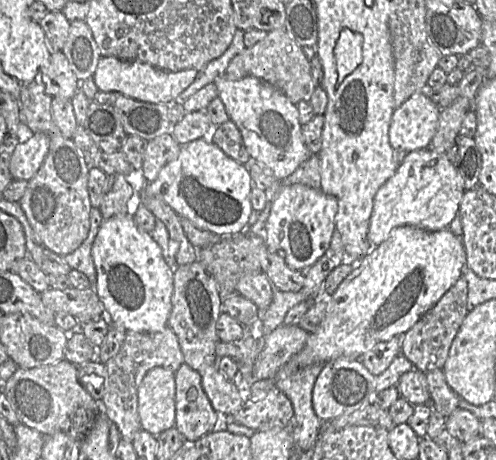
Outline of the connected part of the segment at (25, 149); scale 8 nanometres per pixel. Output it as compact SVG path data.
M34 133L28 141L17 144L9 162L13 180L30 181L40 169L48 150L49 137L44 133Z

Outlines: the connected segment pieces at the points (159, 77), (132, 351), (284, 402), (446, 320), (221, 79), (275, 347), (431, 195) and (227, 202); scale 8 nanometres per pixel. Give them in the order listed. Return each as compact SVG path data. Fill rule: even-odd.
M113 56L100 58L92 76L102 92L118 92L135 100L171 104L196 78L198 71L186 69L176 72L165 71L140 61L125 61Z
M166 327L152 333L127 332L126 338L115 357L105 363L107 386L101 401L102 412L111 424L118 428L121 438L131 441L142 430L138 413L138 388L145 375L156 367L175 373L182 365L183 355L176 334Z
M271 389L257 401L247 400L244 405L234 414L224 417L225 423L242 424L254 431L266 431L274 428L291 426L294 411L289 398L279 389Z
M460 277L440 300L402 335L401 353L413 364L415 369L423 373L442 369L452 342L468 313L467 293L467 281Z
M221 75L213 83L217 87L218 97L224 103L229 119L240 130L251 157L268 167L276 179L279 181L285 179L311 156L312 153L303 140L298 108L282 91L254 76L230 80Z
M282 324L265 337L264 348L253 369L253 381L273 378L278 370L305 346L309 333L299 326Z
M430 148L409 152L396 172L377 191L368 229L368 240L373 247L387 239L398 226L414 226L427 231L448 228L459 213L466 189L464 181L447 154Z
M200 138L182 145L178 157L136 194L140 203L143 195L159 197L181 218L187 218L198 228L219 235L234 235L244 228L253 211L252 187L253 181L245 165L226 155L216 144Z

